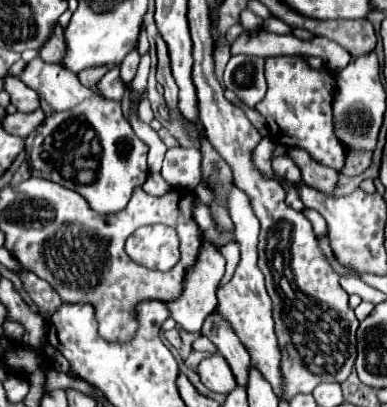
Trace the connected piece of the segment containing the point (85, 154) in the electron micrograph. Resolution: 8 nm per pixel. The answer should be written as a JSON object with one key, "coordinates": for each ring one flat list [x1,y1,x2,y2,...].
{"coordinates":[[39,57,29,61,23,73,19,75,31,89,37,91,41,109,45,111,45,121,27,137,25,155,31,169,31,175,51,179,63,187,69,187,83,195,91,209,97,213,117,213,127,205,135,187,143,185,147,179,147,151,149,147,133,133,131,125,121,113,121,105,117,101,109,101,105,97,97,97,93,91,83,87,75,73,67,71,61,65,51,65,41,61]]}

